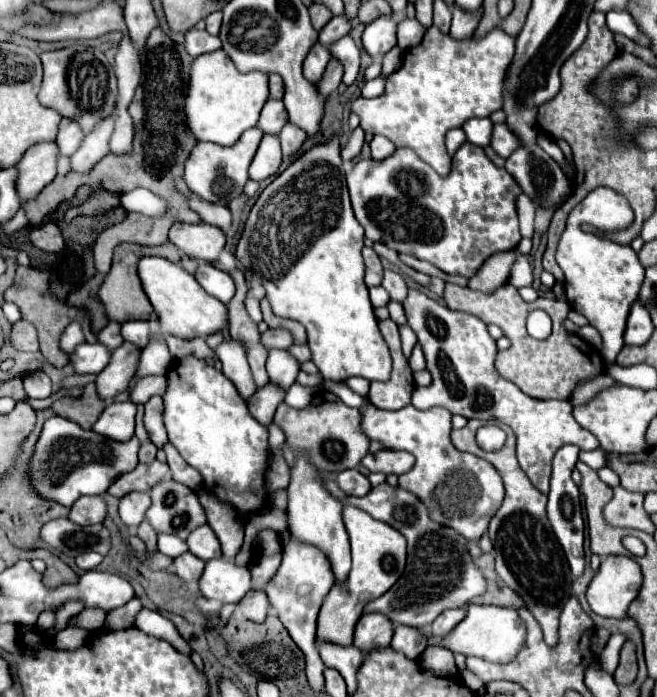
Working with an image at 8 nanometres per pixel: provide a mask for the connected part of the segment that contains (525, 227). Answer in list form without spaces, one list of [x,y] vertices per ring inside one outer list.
[[[520,195],[518,197],[518,219],[522,237],[533,237],[535,214],[534,201],[528,195]]]

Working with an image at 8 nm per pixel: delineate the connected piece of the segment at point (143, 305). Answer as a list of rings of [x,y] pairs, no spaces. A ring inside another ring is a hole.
[[[122,243],[122,245],[118,245],[118,249],[114,251],[112,269],[106,275],[106,279],[104,279],[102,287],[100,287],[100,293],[98,293],[100,301],[106,307],[106,315],[108,315],[110,321],[124,323],[124,321],[134,321],[134,319],[148,319],[148,321],[158,319],[154,307],[150,305],[150,301],[148,301],[148,297],[146,297],[146,293],[142,289],[142,281],[138,277],[138,261],[144,255],[162,255],[164,259],[180,263],[180,251],[172,243],[164,243],[160,247],[144,247],[144,245],[134,245],[134,243]]]

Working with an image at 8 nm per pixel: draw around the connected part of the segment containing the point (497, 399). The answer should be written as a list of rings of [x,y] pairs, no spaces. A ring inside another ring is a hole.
[[[410,289],[402,305],[408,325],[418,335],[426,355],[426,369],[432,373],[432,385],[418,387],[414,391],[414,407],[430,409],[440,405],[450,409],[450,413],[464,415],[466,419],[494,419],[510,425],[520,439],[520,449],[516,449],[518,463],[534,487],[542,493],[548,493],[552,457],[562,445],[576,443],[584,451],[600,449],[598,439],[576,423],[570,401],[534,399],[522,393],[512,381],[500,377],[494,367],[498,353],[496,341],[490,337],[486,323],[482,323],[478,317],[462,311],[450,311],[448,307],[414,289]]]

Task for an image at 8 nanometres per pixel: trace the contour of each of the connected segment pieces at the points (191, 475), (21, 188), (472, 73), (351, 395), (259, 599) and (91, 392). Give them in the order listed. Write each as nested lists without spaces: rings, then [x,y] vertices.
[[[170,441],[164,445],[164,451],[168,455],[168,467],[170,467],[172,479],[196,491],[202,485],[202,475],[180,457],[180,453],[176,451],[176,447]]]
[[[42,141],[32,145],[18,167],[18,193],[20,201],[28,201],[36,197],[44,185],[48,185],[56,177],[56,161],[58,161],[58,145],[54,141]]]
[[[430,27],[422,43],[404,53],[404,61],[386,83],[382,97],[354,101],[352,113],[360,115],[366,133],[384,135],[396,147],[410,147],[432,165],[438,175],[450,173],[450,155],[446,151],[446,131],[462,127],[472,117],[490,117],[502,109],[502,91],[506,71],[514,57],[514,45],[500,29],[490,31],[482,39],[454,41],[450,35]]]
[[[326,381],[326,389],[332,391],[334,395],[338,395],[346,405],[356,407],[356,409],[362,409],[362,407],[366,405],[366,401],[368,401],[366,397],[354,393],[354,391],[344,383],[344,381]]]
[[[252,589],[242,599],[242,611],[244,611],[246,619],[250,619],[254,623],[262,623],[268,615],[268,595],[264,591],[254,591]]]
[[[90,381],[84,387],[84,395],[80,399],[62,397],[52,403],[52,411],[66,411],[66,419],[76,421],[78,425],[82,425],[82,429],[92,429],[92,425],[96,423],[104,407],[106,407],[106,401],[98,397],[94,381]]]

